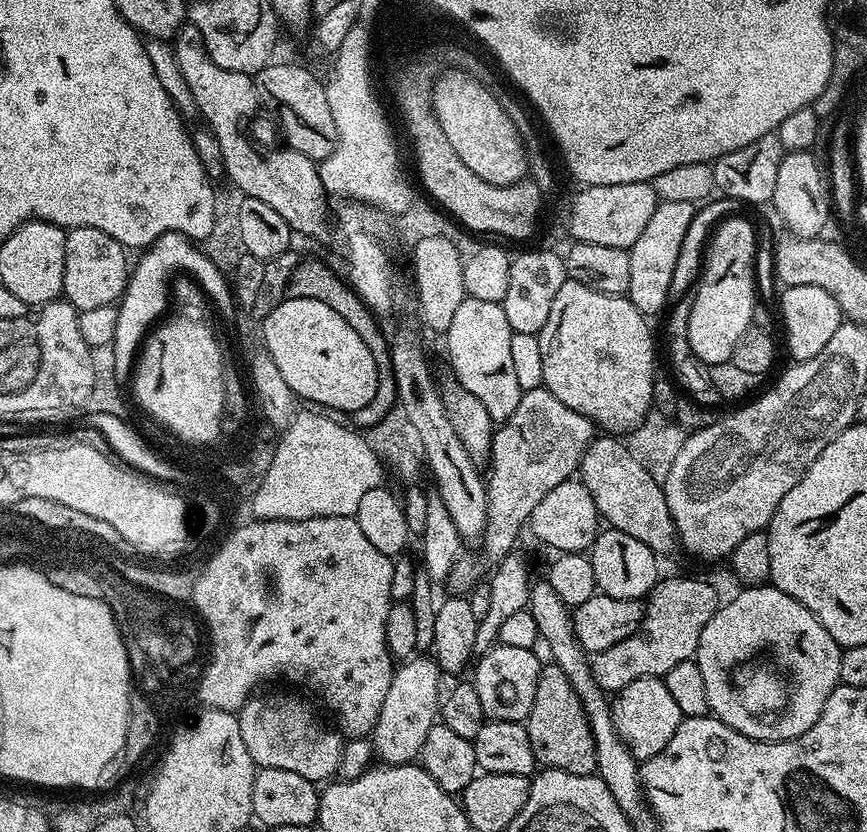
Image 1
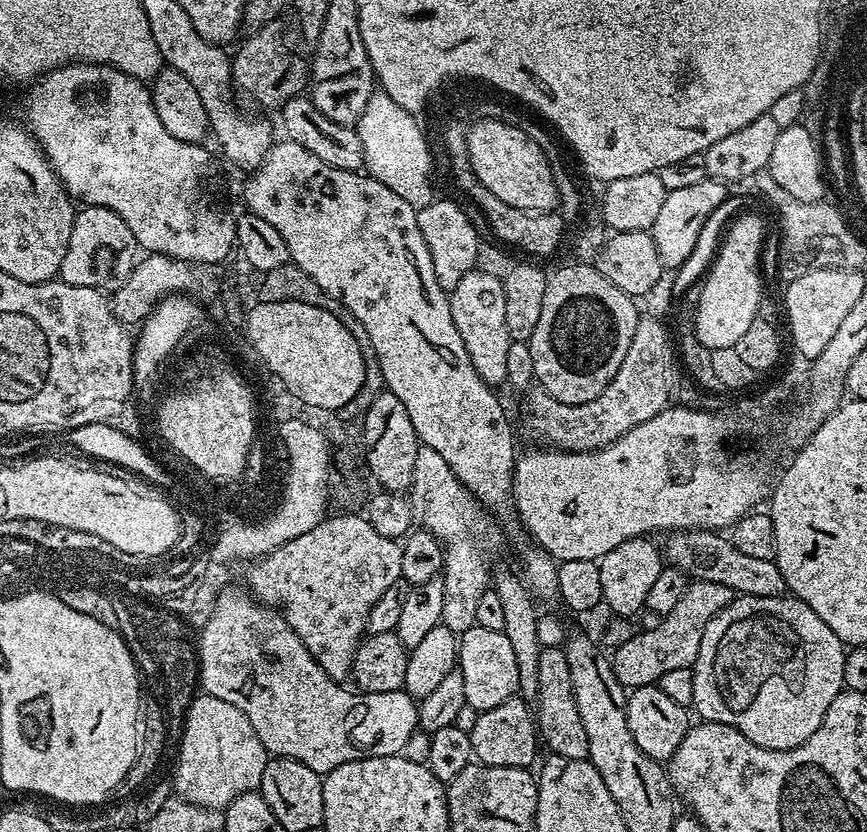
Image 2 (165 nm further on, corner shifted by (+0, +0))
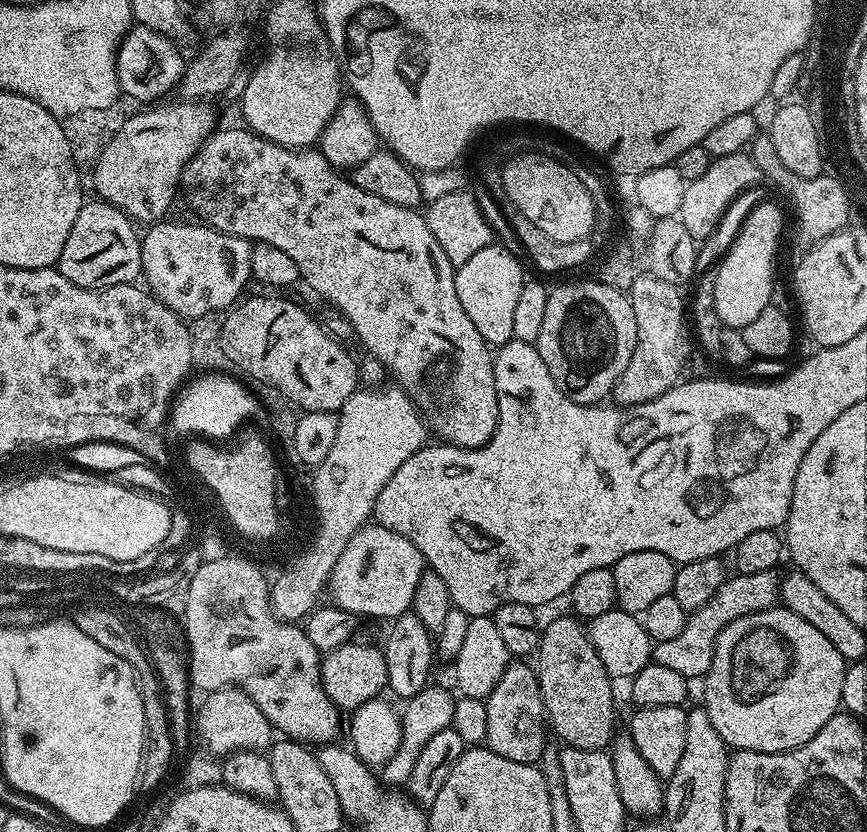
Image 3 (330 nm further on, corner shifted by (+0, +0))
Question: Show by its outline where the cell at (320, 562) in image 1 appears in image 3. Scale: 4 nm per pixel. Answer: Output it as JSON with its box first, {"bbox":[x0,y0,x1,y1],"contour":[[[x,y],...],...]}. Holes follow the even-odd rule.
{"bbox":[330,522,426,618],"contour":[[[369,522],[359,528],[346,542],[342,558],[338,558],[330,581],[330,596],[336,607],[347,614],[356,616],[388,616],[395,618],[412,607],[414,590],[426,571],[424,555],[410,542],[394,530],[381,524]]]}

